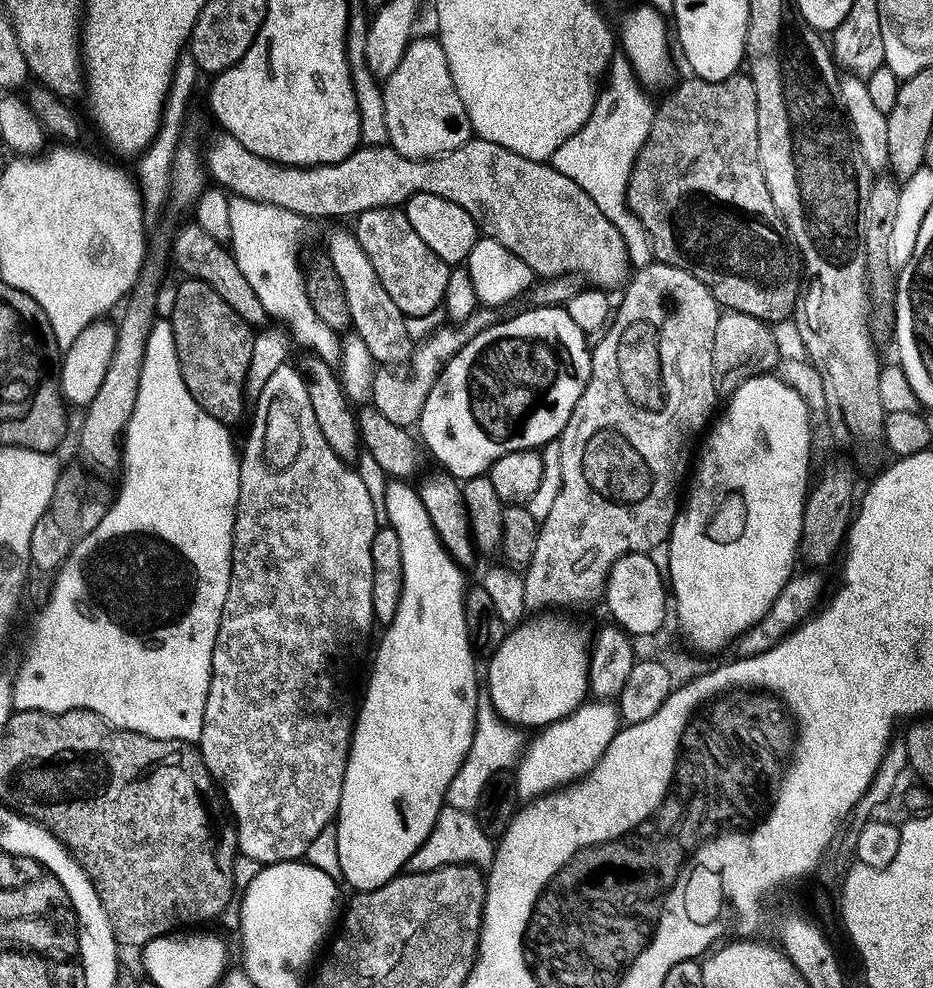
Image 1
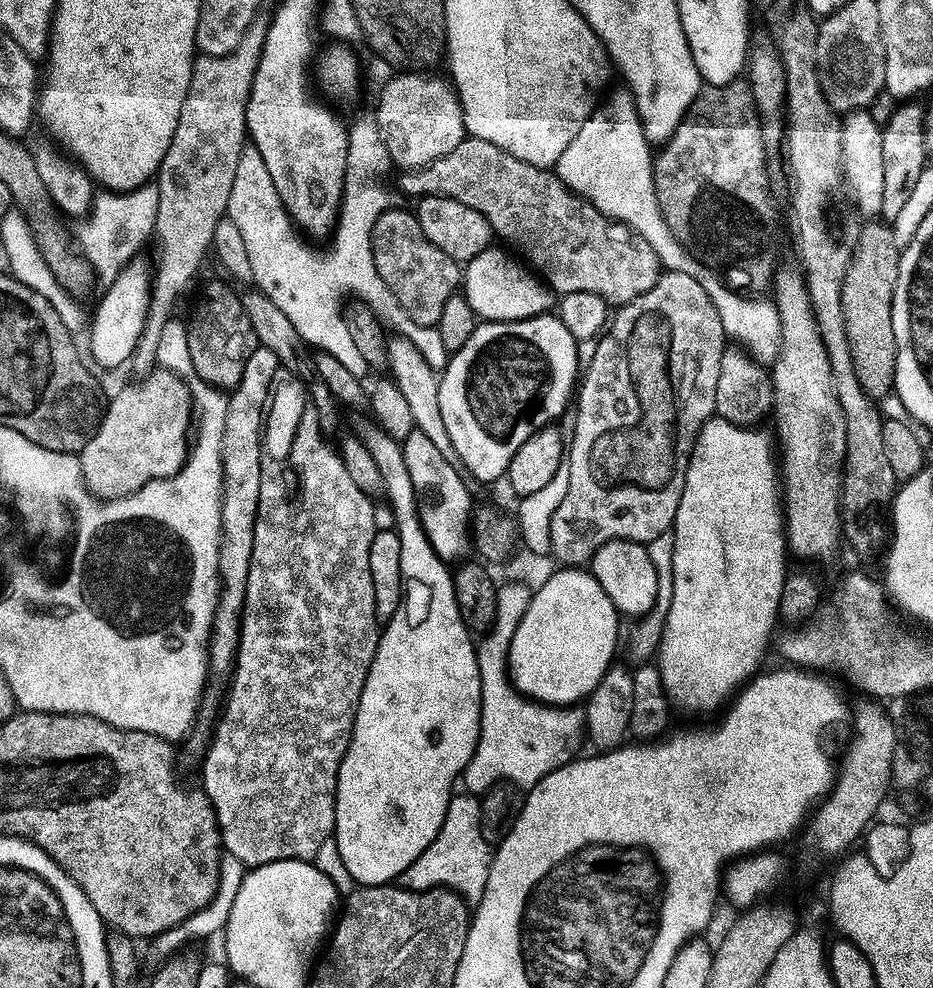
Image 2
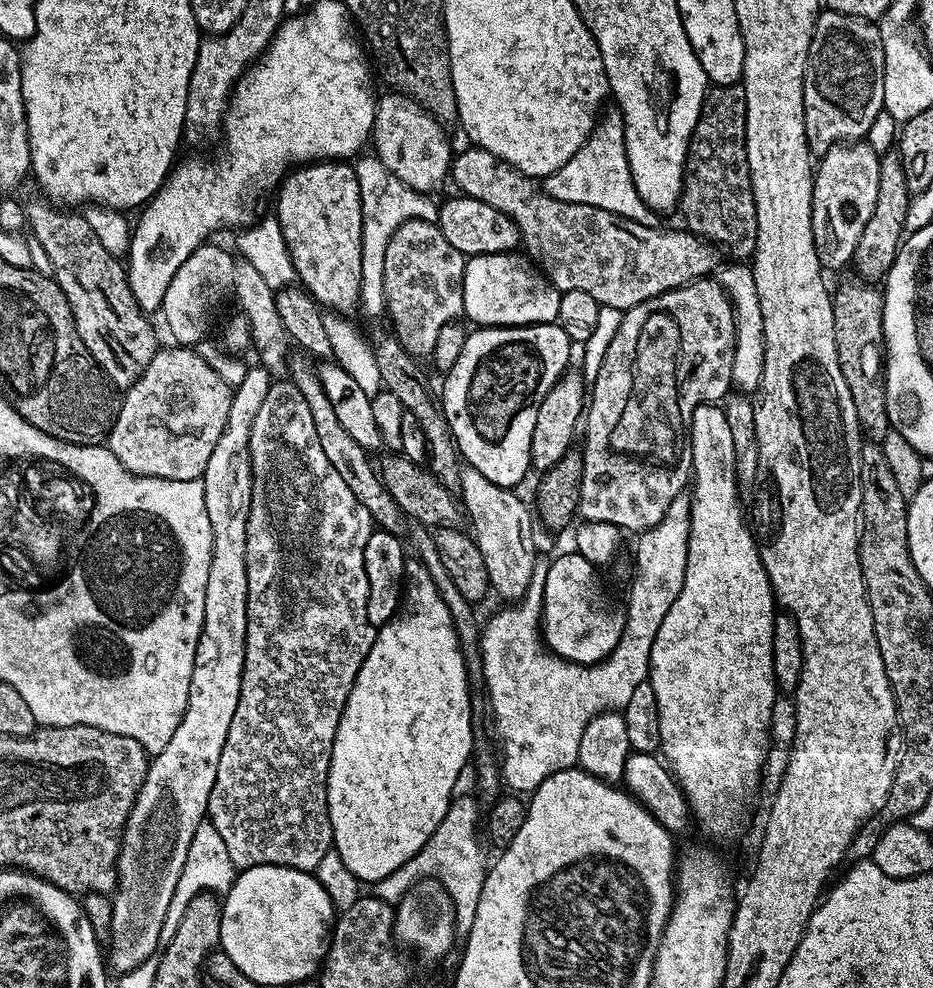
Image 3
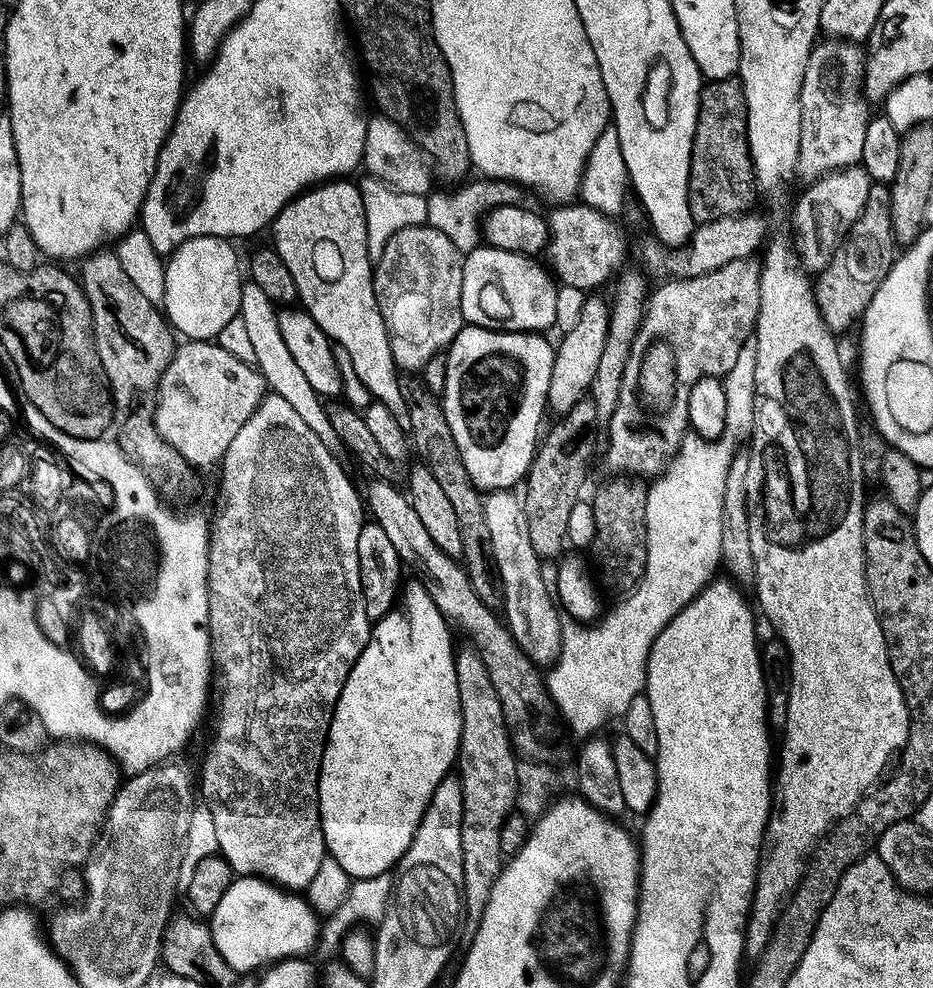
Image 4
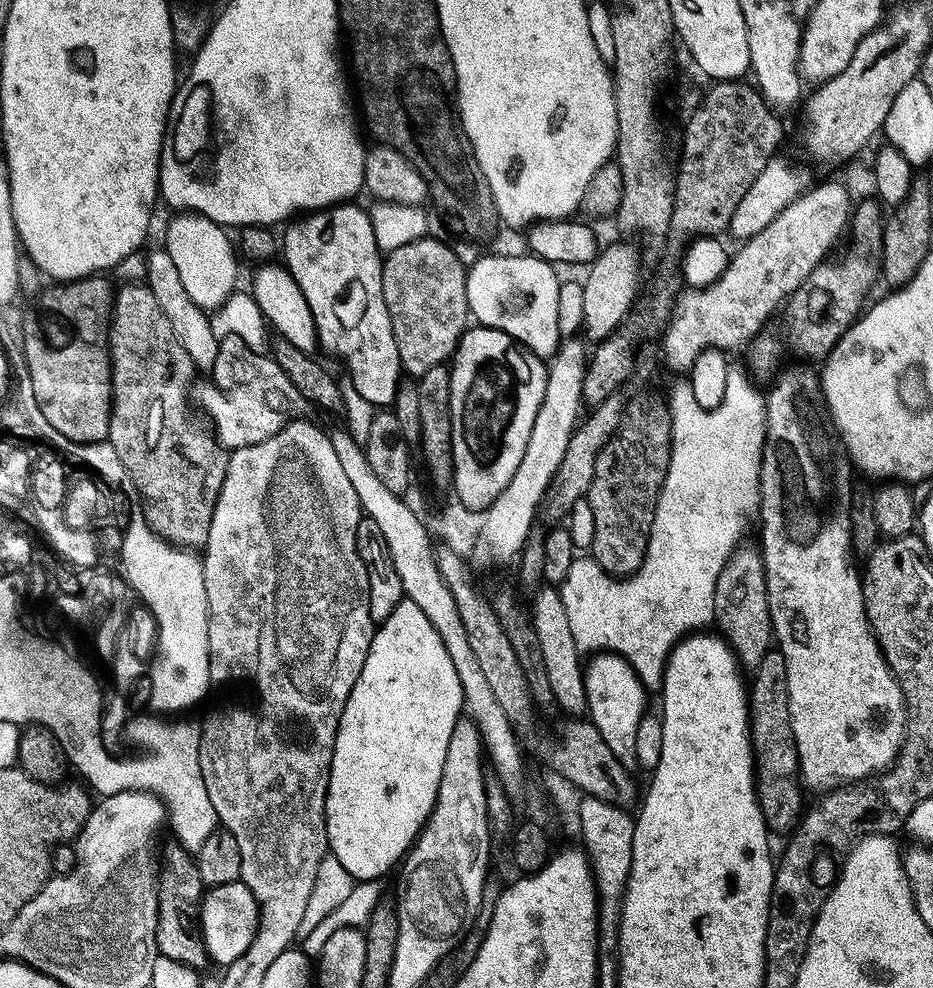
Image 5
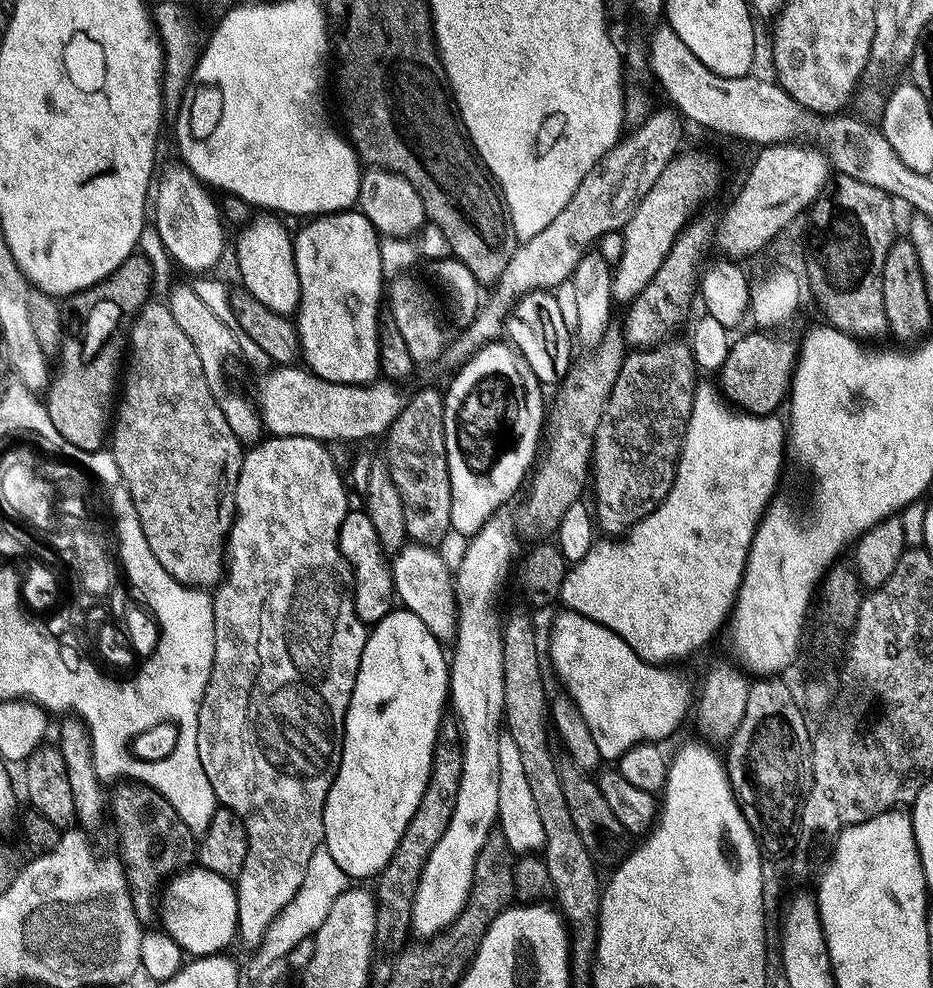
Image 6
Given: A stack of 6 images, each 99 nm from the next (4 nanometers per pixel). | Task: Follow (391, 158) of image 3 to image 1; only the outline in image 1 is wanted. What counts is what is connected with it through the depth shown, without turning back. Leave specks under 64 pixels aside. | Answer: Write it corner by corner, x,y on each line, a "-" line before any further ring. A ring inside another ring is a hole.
428,36
413,38
408,41
408,49
404,51
402,62
383,81
384,105
386,106
386,130
388,144
398,154
415,160
429,160
432,156
441,156
458,146
462,146
473,135
472,124
468,120
466,110
462,106
462,98
458,98
458,90
454,86
454,78
448,69
446,54
442,50
439,39

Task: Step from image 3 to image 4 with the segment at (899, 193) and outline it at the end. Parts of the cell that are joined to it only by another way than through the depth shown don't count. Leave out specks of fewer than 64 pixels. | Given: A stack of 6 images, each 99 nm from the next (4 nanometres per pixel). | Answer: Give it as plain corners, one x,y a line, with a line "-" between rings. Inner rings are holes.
873,182
870,194
866,194
866,206
862,206
854,226
850,226
844,241
814,280
816,305
834,334
841,334
863,317
897,255
898,245
890,222
890,187
887,183

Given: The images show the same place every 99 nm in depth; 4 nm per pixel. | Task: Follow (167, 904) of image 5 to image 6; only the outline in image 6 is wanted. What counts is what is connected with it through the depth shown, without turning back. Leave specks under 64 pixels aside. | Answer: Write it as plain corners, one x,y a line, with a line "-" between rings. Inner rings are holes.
120,782
110,792
110,816
116,819
116,832
120,835
120,860
125,873
136,868
141,874
149,872
152,876
171,877
177,872
185,871
197,859
198,838
182,822
178,810
170,806
167,796
143,782

